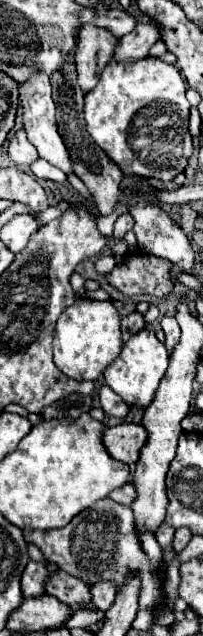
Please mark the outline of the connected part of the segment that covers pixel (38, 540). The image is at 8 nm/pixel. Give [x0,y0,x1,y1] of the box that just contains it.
[25,498,161,610]

